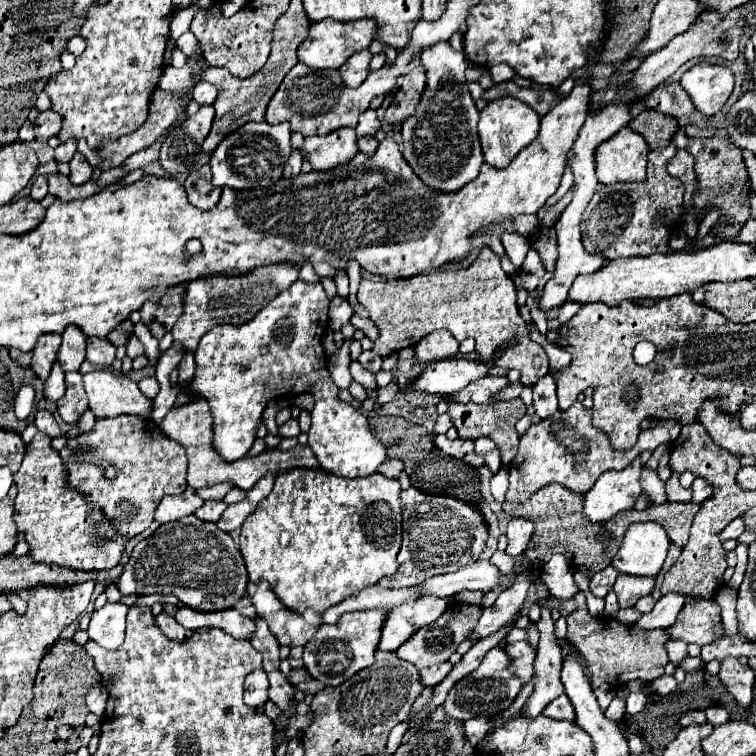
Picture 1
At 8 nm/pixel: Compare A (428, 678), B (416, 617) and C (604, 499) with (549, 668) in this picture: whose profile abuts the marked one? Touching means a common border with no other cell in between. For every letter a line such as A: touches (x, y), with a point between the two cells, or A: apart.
A: apart
B: apart
C: apart

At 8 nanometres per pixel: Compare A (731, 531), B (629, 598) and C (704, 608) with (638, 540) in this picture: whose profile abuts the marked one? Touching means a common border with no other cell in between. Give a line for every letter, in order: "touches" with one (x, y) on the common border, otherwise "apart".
A: apart
B: touches (637, 575)
C: apart

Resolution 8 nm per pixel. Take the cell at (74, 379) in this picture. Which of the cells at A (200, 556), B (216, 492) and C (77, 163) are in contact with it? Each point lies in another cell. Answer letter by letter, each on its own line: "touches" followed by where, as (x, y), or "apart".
A: apart
B: apart
C: apart

